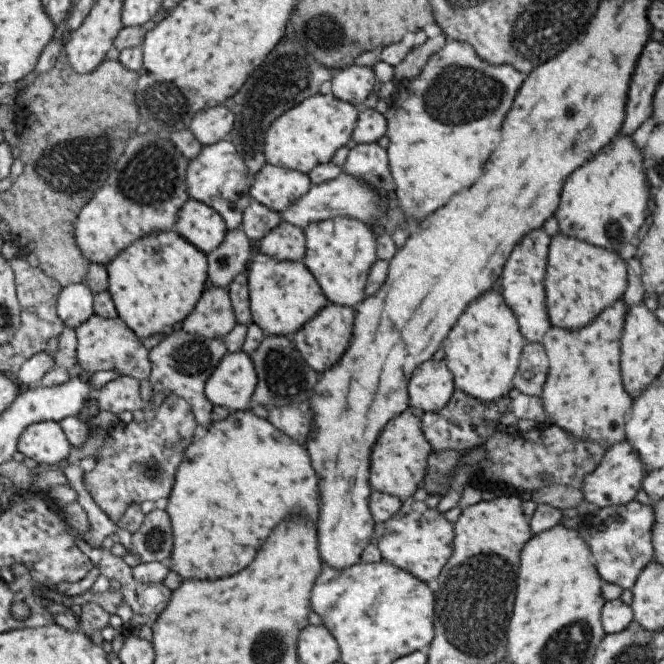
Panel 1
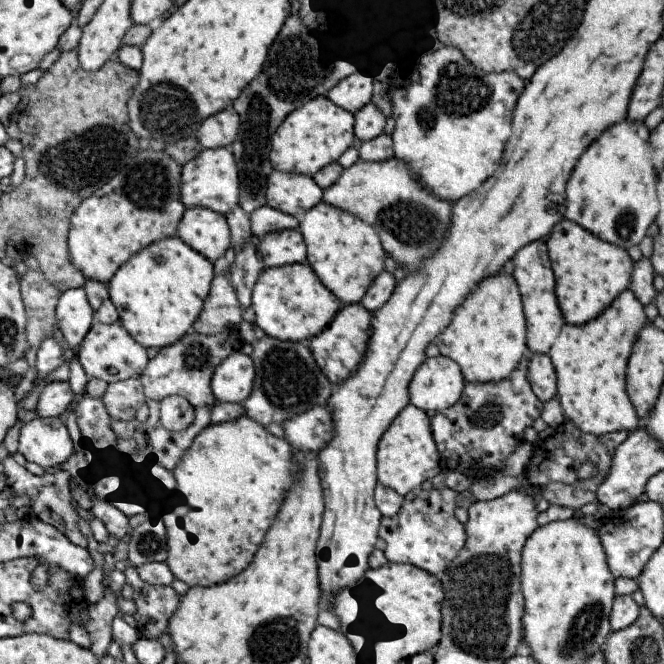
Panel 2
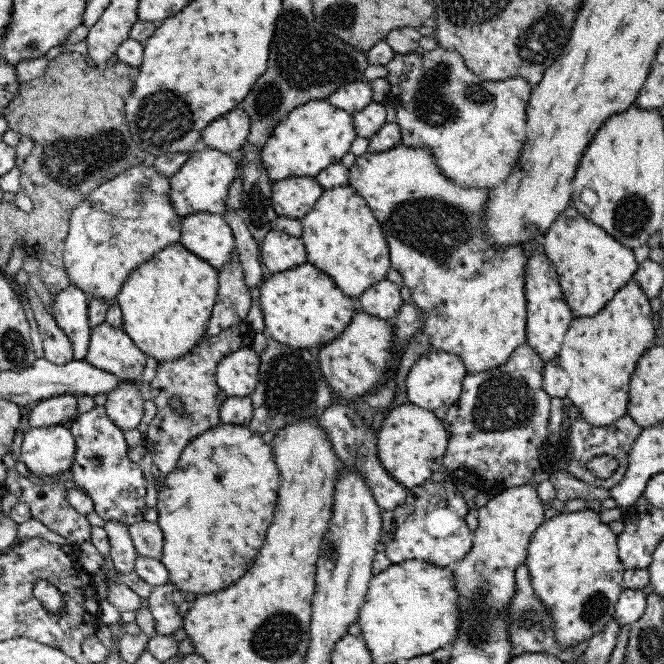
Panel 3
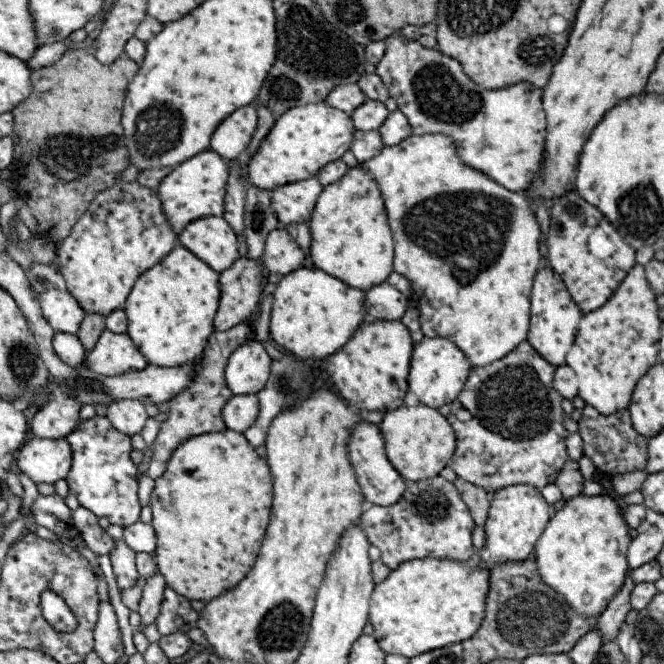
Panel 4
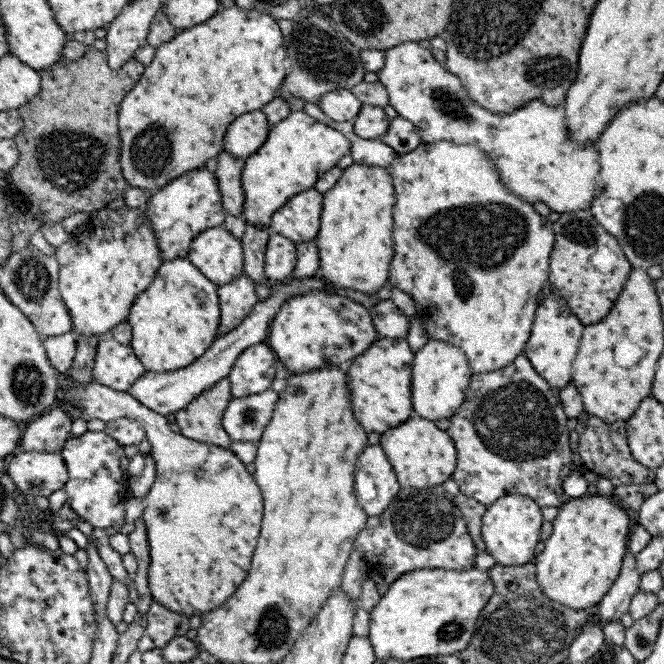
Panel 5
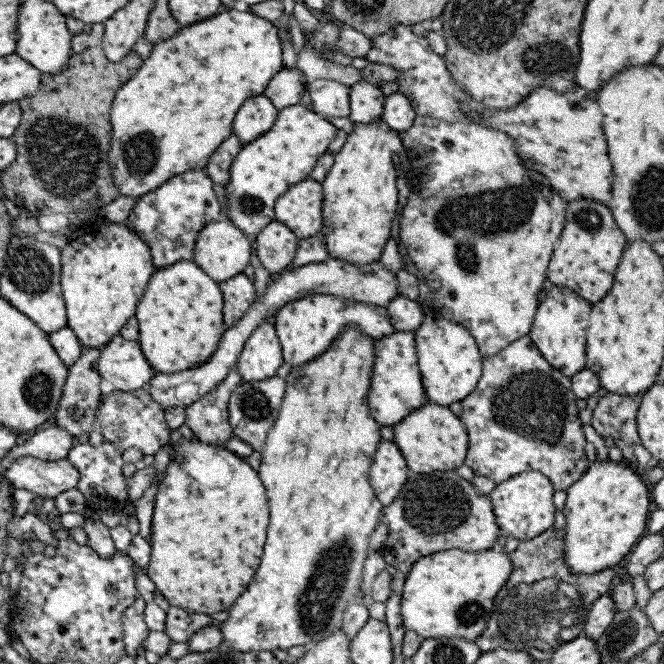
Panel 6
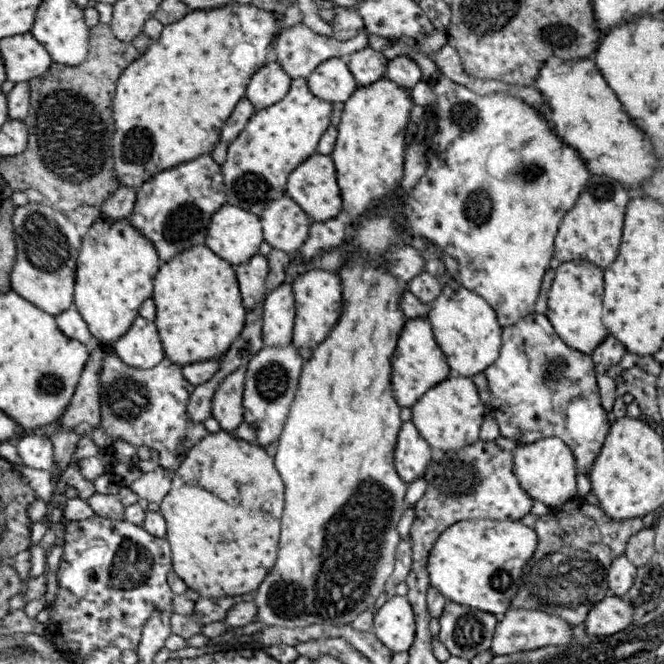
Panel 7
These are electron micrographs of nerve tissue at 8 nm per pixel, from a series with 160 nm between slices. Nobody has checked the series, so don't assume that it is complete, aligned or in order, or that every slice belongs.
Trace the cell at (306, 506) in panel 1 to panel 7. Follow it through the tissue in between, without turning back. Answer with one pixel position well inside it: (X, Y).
(223, 515)

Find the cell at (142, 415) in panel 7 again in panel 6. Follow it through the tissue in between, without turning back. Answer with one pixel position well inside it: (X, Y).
(127, 419)

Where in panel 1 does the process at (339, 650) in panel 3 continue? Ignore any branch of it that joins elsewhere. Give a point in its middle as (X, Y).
(316, 648)

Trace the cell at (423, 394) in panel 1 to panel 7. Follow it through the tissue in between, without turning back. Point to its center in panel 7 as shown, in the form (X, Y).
(465, 327)

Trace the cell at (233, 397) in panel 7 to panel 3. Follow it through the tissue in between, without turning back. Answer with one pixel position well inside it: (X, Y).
(192, 379)

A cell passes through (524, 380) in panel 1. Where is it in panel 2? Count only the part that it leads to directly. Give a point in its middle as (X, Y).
(542, 378)

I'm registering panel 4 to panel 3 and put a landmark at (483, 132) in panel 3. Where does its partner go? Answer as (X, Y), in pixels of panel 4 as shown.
(483, 132)

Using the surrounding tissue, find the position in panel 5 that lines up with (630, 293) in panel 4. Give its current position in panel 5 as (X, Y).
(628, 312)

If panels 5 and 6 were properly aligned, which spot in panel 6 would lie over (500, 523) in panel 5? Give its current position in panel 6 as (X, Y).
(508, 507)

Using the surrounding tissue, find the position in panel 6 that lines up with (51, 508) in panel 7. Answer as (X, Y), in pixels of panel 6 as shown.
(35, 526)

